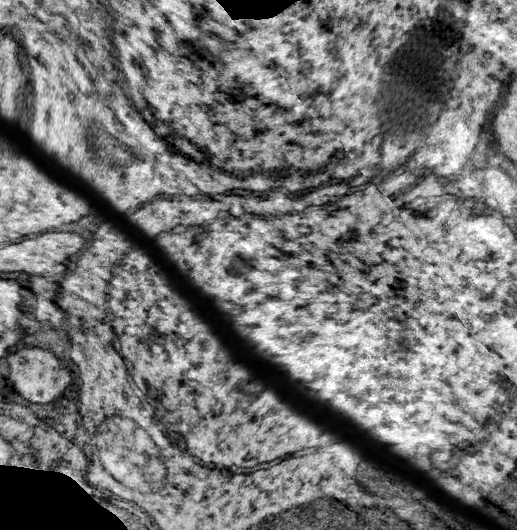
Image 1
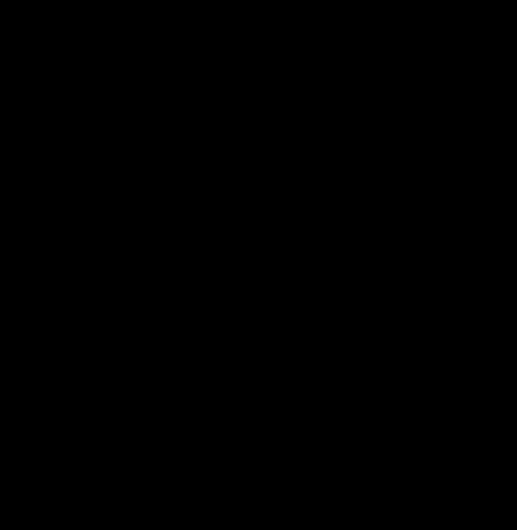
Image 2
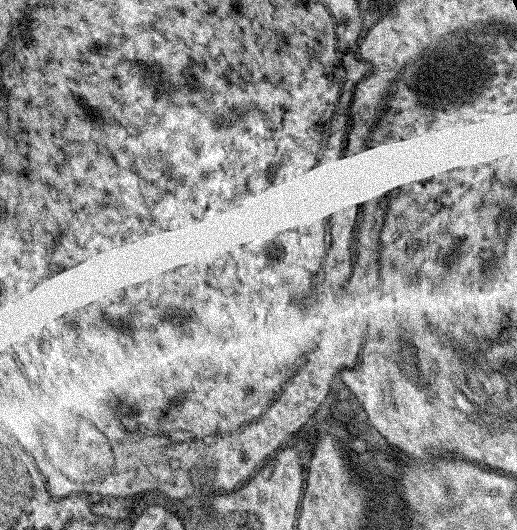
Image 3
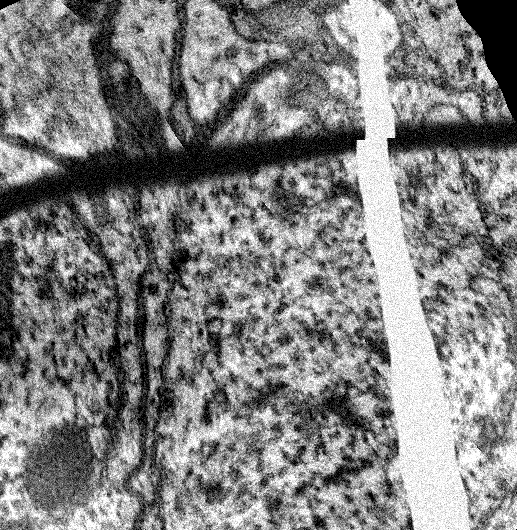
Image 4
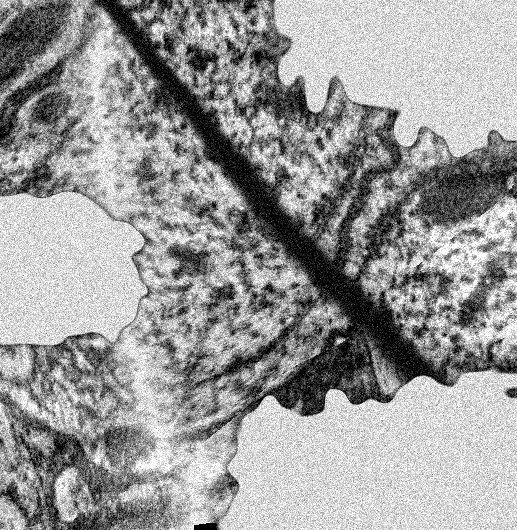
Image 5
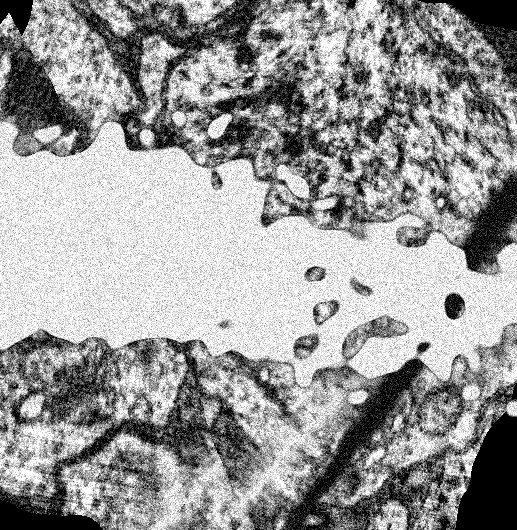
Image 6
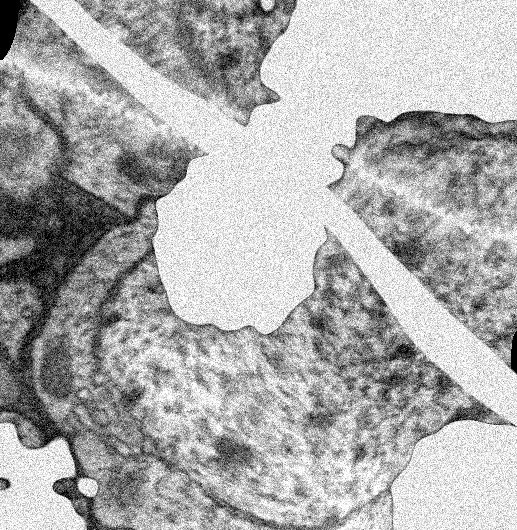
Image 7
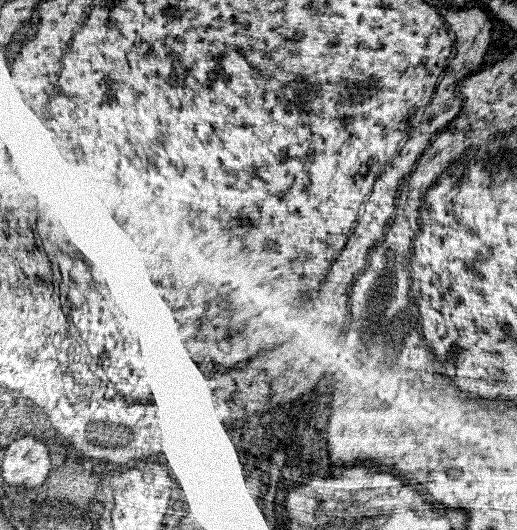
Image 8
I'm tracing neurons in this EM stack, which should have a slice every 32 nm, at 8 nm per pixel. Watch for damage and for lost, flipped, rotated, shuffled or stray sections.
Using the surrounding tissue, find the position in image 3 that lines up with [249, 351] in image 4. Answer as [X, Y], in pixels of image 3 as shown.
[238, 164]

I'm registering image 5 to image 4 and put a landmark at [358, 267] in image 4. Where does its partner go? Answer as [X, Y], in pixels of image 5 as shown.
[139, 174]

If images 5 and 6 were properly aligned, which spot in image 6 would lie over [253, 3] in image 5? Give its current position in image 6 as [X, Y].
[315, 9]

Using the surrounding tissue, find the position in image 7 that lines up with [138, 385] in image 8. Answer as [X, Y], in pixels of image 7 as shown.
[115, 340]

